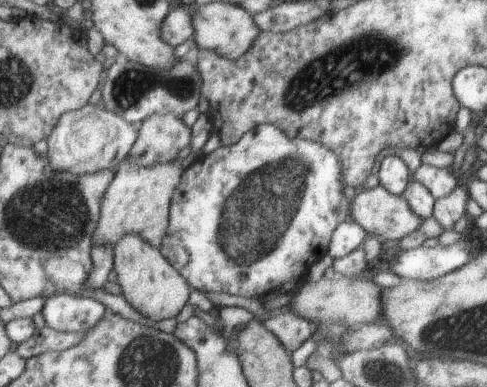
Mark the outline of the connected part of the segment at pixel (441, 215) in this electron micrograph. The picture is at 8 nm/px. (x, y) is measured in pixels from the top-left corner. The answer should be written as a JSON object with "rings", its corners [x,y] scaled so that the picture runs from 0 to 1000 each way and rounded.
{"rings":[[[945,475],[920,506],[893,514],[889,558],[914,597],[928,594],[932,579],[953,558],[957,522],[965,512],[961,486],[957,488],[959,494]]]}

